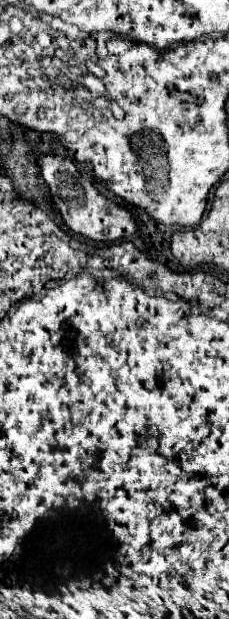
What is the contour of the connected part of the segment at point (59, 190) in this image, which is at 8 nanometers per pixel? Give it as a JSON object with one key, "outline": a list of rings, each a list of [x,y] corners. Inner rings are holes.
{"outline":[[[52,154],[40,156],[40,168],[42,168],[42,176],[50,188],[52,200],[58,206],[62,220],[66,222],[66,226],[72,232],[82,234],[96,242],[114,242],[118,238],[132,236],[136,232],[136,224],[134,224],[130,212],[120,208],[112,200],[104,198],[86,178],[82,178],[82,174],[78,172],[76,162],[72,158],[52,156]]]}

